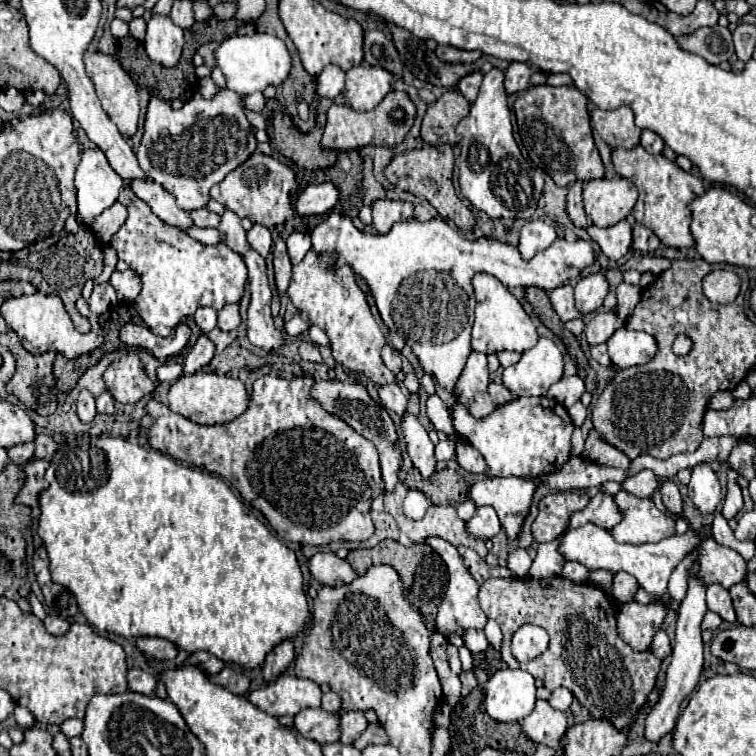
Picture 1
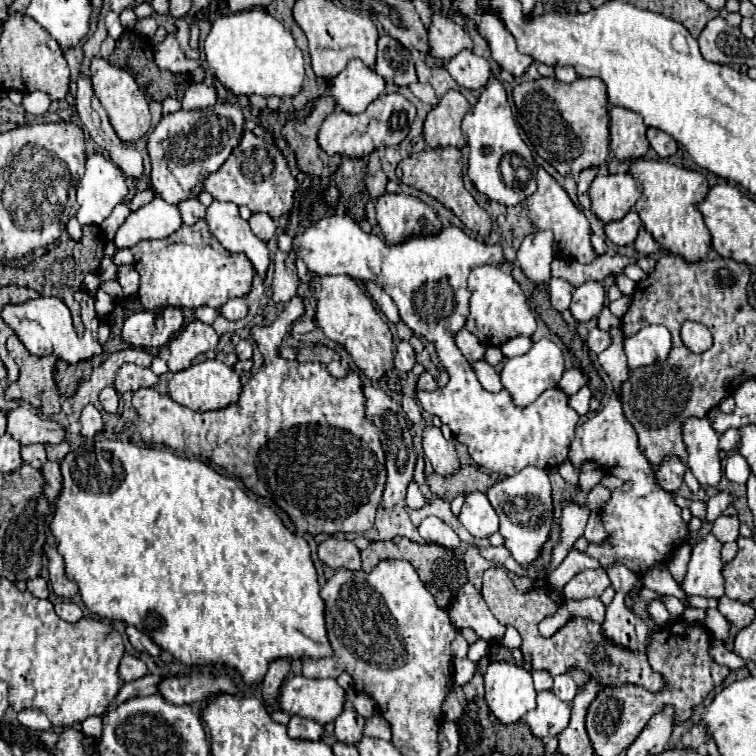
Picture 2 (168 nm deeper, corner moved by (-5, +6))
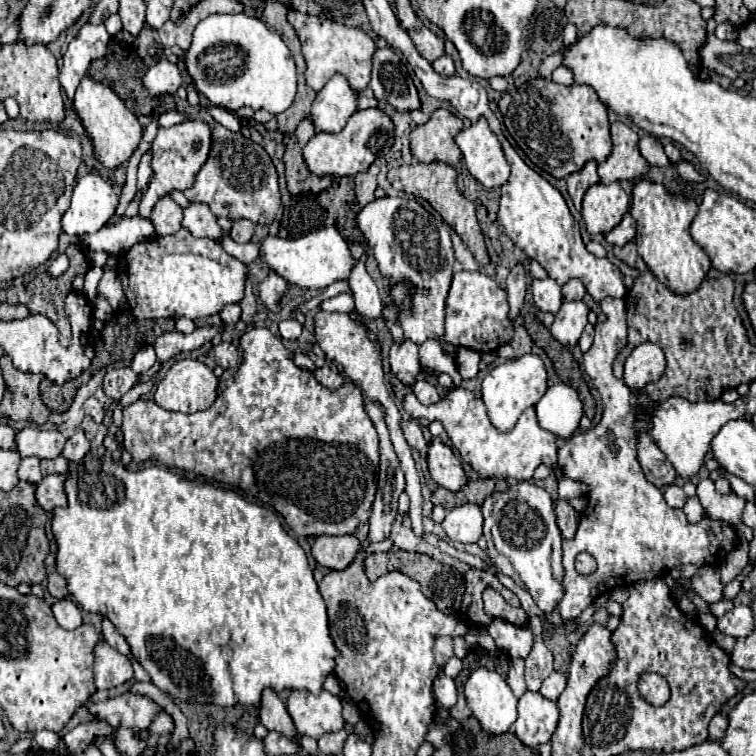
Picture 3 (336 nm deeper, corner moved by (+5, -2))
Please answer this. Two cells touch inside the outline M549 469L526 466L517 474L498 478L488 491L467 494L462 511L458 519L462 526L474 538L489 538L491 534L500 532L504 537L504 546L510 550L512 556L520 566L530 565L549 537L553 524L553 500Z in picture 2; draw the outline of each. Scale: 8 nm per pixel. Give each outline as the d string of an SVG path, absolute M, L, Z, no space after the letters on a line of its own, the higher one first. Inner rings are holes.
M526 466L517 474L498 478L493 486L489 486L486 497L499 515L499 532L504 537L504 546L520 566L530 565L549 537L553 524L553 500L549 469Z
M486 493L467 494L462 511L457 516L462 526L474 538L489 538L499 531L499 515L490 504Z

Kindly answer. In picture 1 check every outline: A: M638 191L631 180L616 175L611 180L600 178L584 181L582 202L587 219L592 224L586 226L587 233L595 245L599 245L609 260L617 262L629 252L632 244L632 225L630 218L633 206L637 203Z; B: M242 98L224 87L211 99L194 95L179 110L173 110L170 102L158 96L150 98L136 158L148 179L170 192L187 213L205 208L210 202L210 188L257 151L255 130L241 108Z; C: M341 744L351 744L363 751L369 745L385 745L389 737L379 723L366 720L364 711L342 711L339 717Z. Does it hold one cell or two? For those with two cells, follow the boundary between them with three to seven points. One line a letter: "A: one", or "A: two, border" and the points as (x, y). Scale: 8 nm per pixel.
A: two, border (629, 218), (621, 219), (607, 227), (599, 227), (592, 224)
B: one
C: two, border (369, 722), (361, 733), (352, 744)

